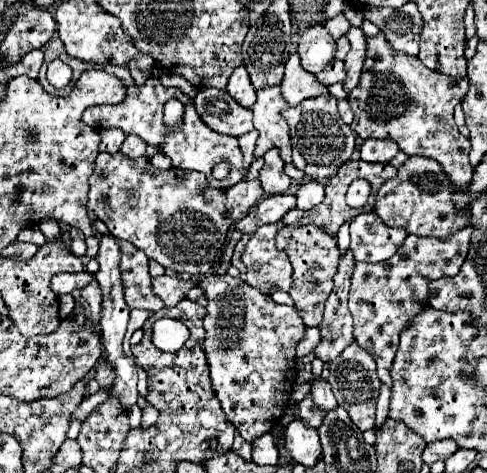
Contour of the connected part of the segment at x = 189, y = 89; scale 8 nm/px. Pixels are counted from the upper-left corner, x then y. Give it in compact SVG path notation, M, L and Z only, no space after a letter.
M163 73L161 77L159 77L159 81L161 81L161 85L165 85L165 87L179 87L185 95L189 95L191 99L197 95L197 89L185 79L185 77L181 77L181 75L173 75L173 73Z

